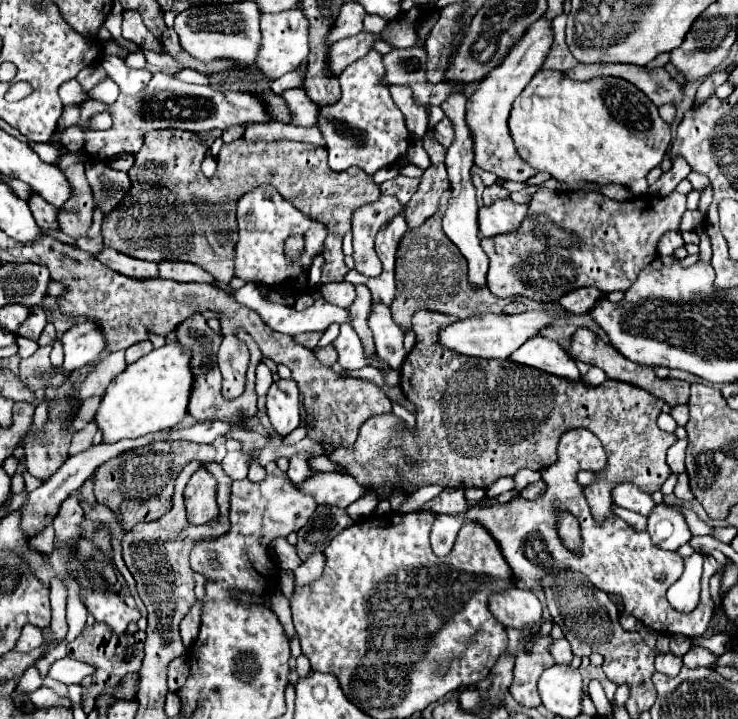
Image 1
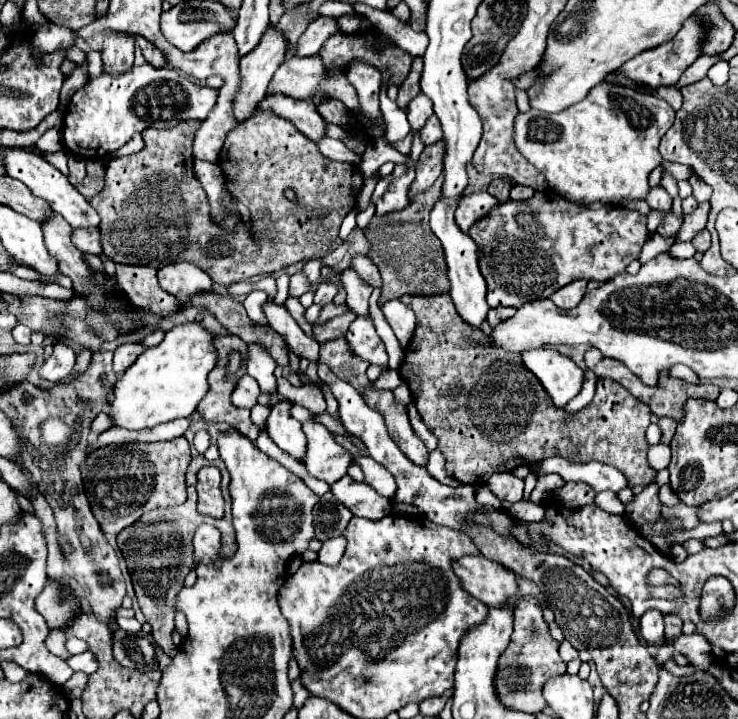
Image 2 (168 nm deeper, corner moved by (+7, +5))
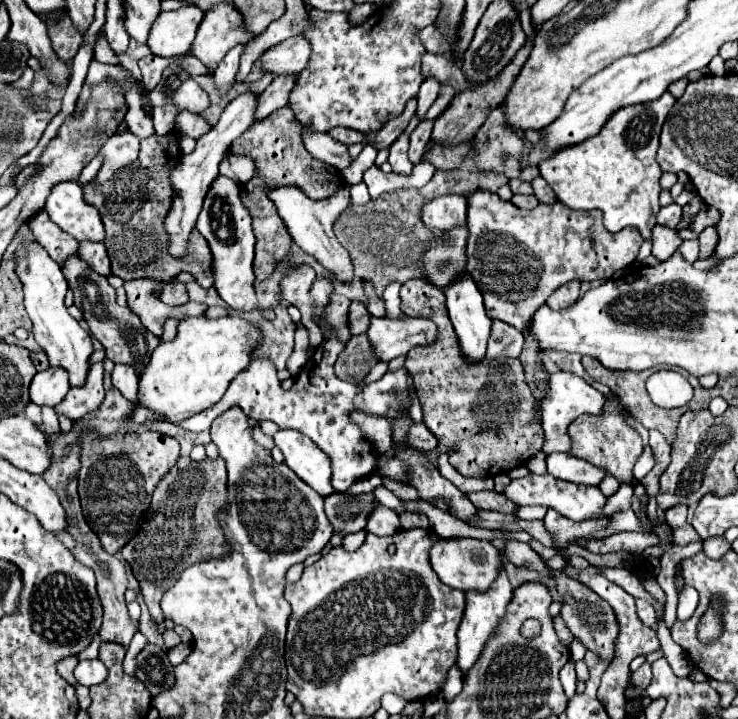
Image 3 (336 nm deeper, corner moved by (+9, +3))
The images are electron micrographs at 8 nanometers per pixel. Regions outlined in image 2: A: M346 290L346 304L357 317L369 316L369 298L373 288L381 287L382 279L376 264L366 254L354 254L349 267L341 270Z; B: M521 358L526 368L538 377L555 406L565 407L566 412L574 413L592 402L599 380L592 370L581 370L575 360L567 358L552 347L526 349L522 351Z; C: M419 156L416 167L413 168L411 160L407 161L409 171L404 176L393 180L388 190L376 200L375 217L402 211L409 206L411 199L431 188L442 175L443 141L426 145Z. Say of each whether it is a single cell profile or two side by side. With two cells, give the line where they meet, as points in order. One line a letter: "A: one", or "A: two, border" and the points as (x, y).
A: two, border (348, 267), (351, 267), (373, 287)
B: two, border (585, 370), (581, 387), (565, 407)
C: two, border (414, 168), (414, 177), (407, 191), (410, 199)

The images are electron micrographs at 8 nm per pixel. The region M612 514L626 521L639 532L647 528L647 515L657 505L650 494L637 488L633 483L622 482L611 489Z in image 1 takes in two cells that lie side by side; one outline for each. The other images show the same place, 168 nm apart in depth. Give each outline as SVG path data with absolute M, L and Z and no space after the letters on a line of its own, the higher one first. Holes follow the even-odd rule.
M622 482L611 489L611 499L613 504L628 511L635 511L647 516L653 507L657 505L651 499L650 494L637 488L633 483Z
M617 504L611 507L612 514L620 517L626 521L630 527L634 527L639 532L645 531L647 528L647 516L636 513L635 511L628 511L628 509L621 508Z

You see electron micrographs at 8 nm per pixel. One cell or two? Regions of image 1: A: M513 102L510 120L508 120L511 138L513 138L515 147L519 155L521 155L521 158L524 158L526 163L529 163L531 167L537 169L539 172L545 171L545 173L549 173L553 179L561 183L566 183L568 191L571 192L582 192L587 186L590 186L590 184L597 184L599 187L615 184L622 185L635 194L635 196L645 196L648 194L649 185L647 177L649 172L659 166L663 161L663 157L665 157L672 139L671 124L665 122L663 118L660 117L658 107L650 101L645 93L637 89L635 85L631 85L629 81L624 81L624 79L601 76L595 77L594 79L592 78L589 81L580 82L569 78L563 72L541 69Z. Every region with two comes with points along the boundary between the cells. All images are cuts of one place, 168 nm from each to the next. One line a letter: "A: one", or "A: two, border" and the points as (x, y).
A: one

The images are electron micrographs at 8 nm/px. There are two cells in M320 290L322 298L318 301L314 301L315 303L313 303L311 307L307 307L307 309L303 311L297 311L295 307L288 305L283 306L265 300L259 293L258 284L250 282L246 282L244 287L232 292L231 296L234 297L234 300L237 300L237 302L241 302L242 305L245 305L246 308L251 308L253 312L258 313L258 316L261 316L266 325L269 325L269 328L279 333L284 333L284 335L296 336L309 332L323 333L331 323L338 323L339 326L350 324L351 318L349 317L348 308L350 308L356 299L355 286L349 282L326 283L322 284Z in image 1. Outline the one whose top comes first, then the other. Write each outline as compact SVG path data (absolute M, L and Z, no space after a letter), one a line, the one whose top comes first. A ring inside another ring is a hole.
M246 282L244 287L232 292L231 296L234 297L234 300L237 300L237 302L241 302L242 305L245 305L246 308L251 308L253 309L253 312L258 313L258 316L261 316L266 325L269 325L269 328L278 331L279 333L284 333L284 335L296 336L309 332L323 333L331 323L338 323L339 326L342 326L348 325L351 322L348 310L343 310L342 307L332 305L323 298L314 301L315 303L313 303L311 307L307 307L307 309L303 311L297 311L295 310L295 307L290 307L288 305L283 306L265 300L265 298L262 298L259 293L258 284L250 282Z
M336 282L322 284L320 288L322 298L332 305L348 310L356 299L356 289L352 283Z

